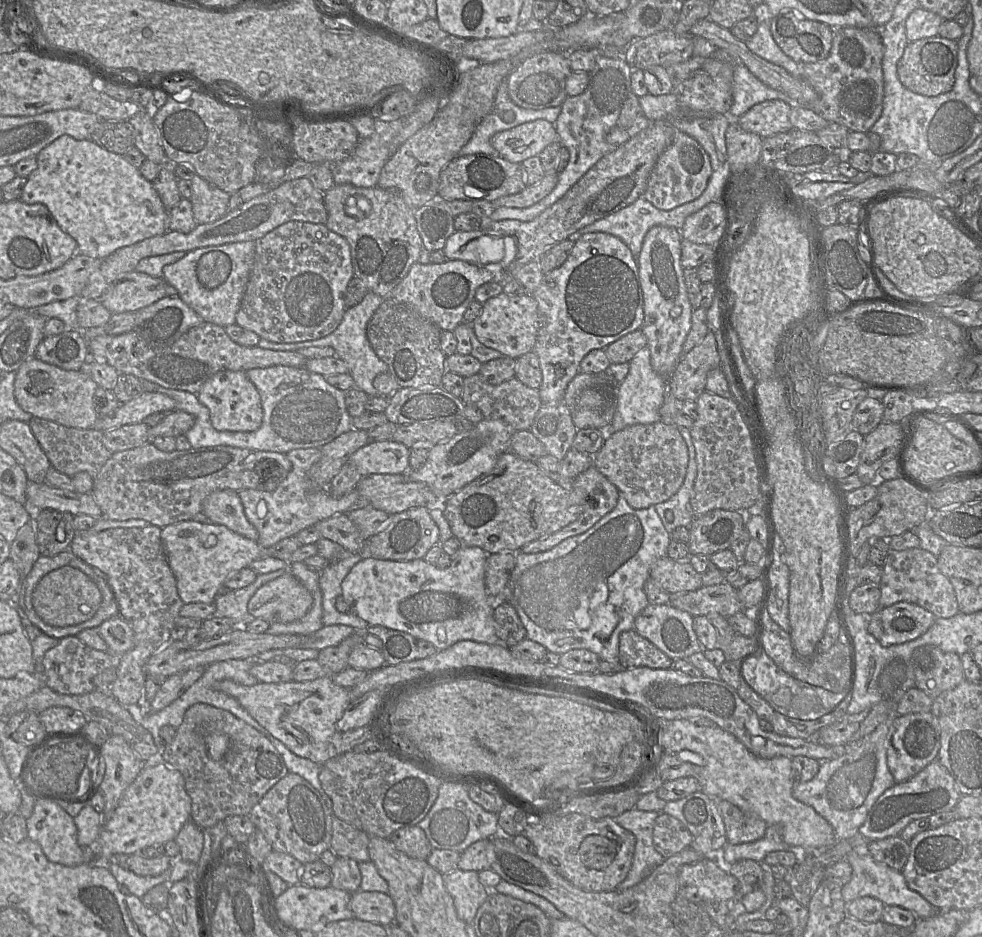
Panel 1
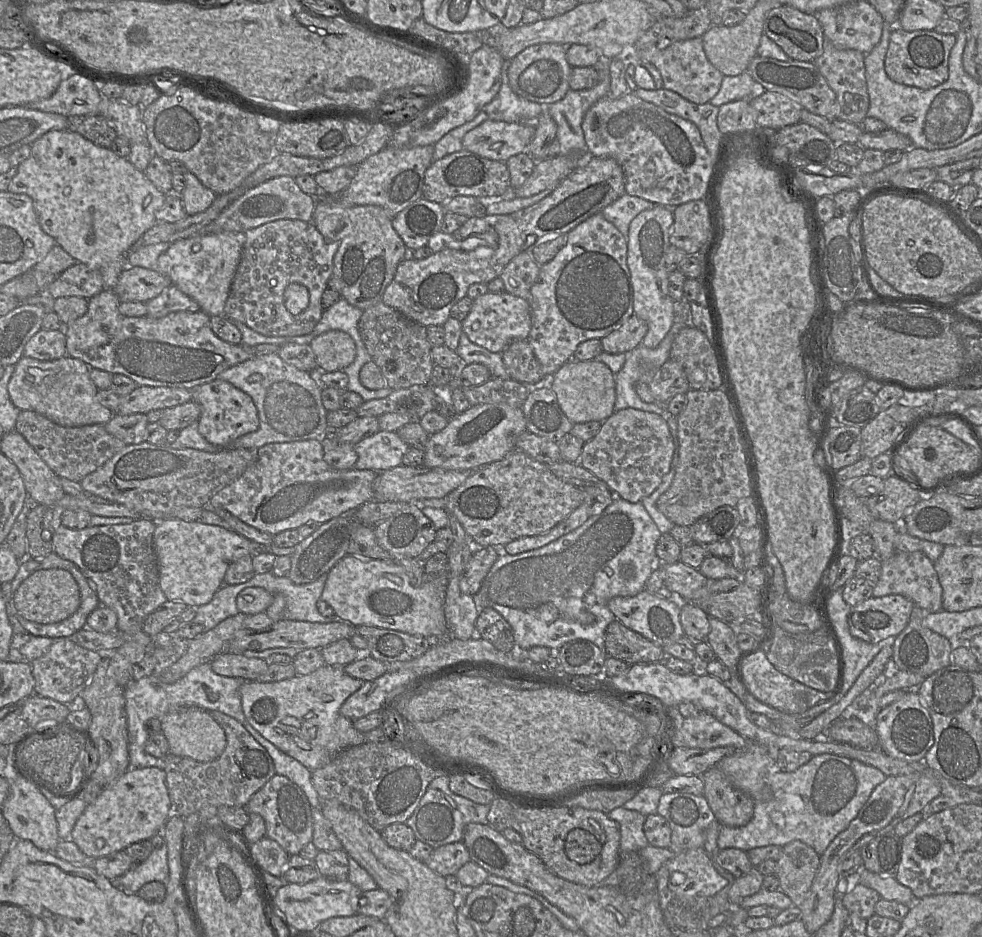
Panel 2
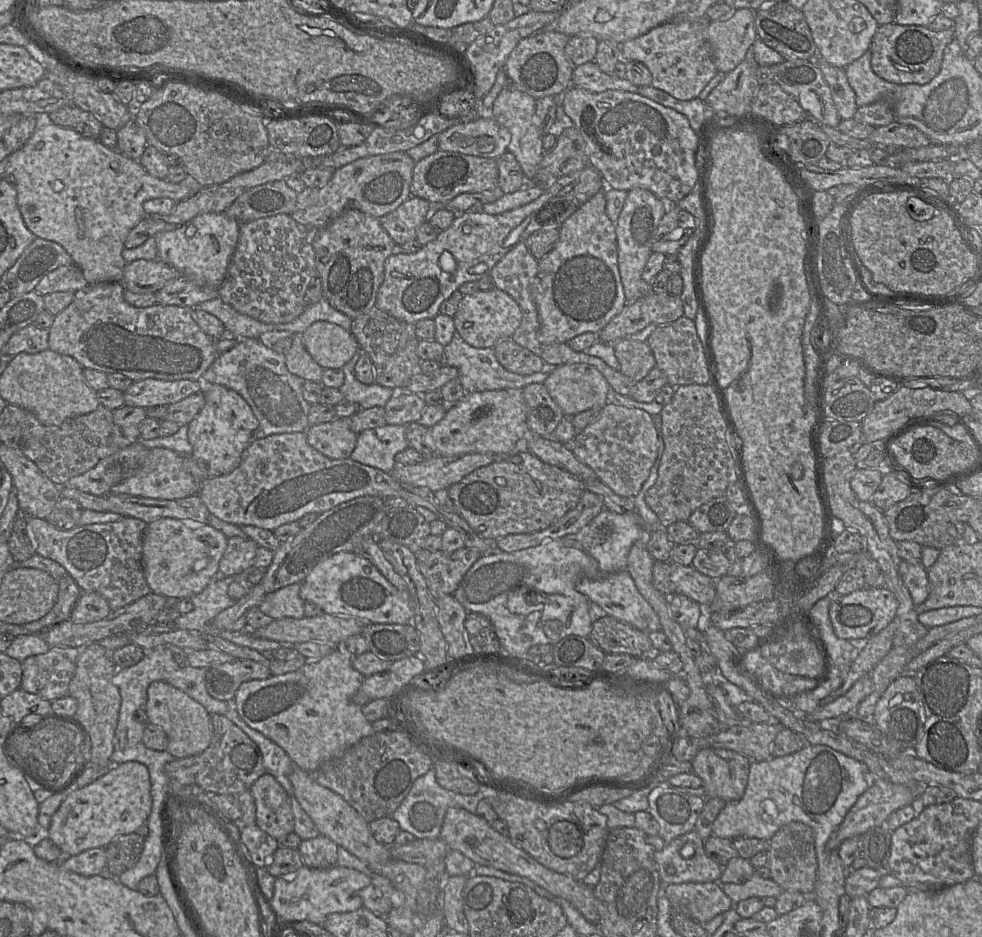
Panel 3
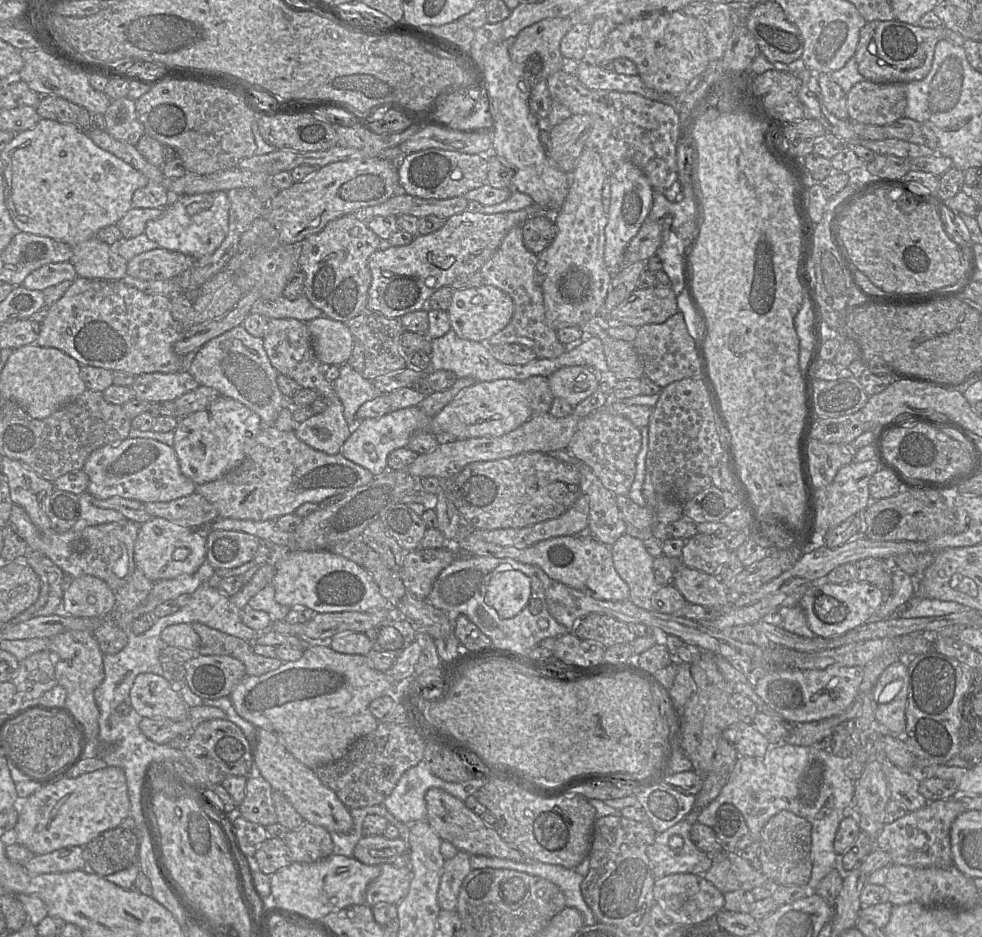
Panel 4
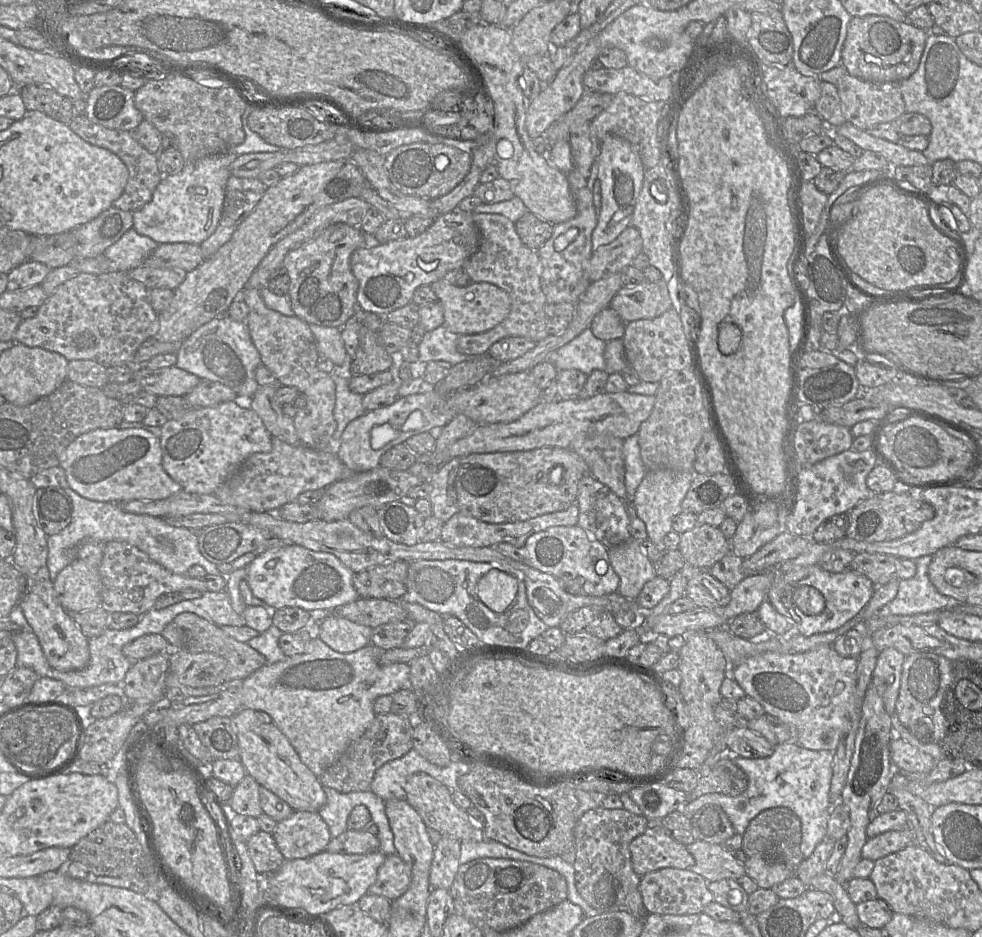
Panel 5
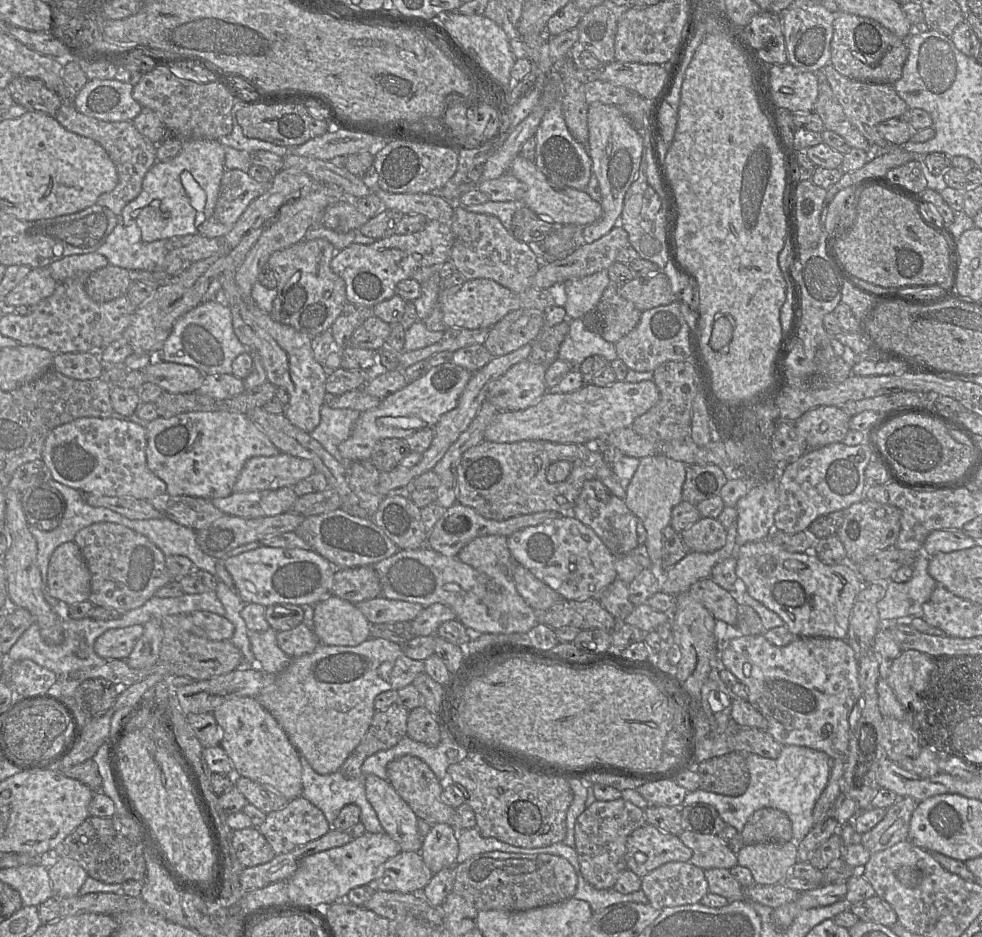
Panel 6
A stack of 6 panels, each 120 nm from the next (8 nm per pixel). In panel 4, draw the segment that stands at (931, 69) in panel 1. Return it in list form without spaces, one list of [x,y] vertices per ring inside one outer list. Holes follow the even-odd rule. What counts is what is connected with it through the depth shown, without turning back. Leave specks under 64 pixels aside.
[[[898,20],[867,22],[860,30],[854,54],[858,71],[874,83],[909,83],[922,80],[931,70],[936,44],[945,39],[946,29],[924,28]]]

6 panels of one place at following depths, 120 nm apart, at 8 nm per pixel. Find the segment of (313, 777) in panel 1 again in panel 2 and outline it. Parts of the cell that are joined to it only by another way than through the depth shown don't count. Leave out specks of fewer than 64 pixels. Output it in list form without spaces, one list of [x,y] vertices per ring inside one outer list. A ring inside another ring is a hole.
[[[238,721],[248,731],[248,733],[266,749],[270,755],[275,772],[278,775],[283,775],[301,788],[307,797],[308,802],[313,808],[320,808],[321,799],[316,792],[312,782],[311,773],[308,768],[300,762],[282,752],[270,741],[265,739],[257,730],[255,730],[249,722]]]

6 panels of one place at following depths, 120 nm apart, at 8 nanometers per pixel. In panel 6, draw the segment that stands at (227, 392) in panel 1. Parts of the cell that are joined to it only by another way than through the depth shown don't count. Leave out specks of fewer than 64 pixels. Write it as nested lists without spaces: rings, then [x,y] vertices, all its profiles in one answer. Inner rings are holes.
[[[227,411],[186,412],[171,418],[158,417],[145,428],[146,460],[149,469],[166,483],[167,494],[204,499],[228,497],[246,462],[256,456],[272,457],[280,453],[269,437],[245,413]]]

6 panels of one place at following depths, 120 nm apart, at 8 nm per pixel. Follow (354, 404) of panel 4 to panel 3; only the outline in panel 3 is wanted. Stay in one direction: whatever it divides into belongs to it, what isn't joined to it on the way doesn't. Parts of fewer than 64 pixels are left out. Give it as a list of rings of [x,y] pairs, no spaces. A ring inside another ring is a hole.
[[[358,348],[353,358],[342,367],[345,379],[339,390],[347,402],[359,405],[360,410],[374,406],[384,407],[397,390],[377,383],[363,384],[357,380],[354,368],[362,354],[364,354],[364,352],[361,348]]]

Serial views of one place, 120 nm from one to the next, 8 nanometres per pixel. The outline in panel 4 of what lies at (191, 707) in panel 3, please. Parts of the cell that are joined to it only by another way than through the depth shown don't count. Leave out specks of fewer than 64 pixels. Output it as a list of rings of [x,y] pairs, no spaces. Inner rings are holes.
[[[153,674],[137,675],[129,693],[130,703],[141,717],[184,720],[189,706],[166,678]]]

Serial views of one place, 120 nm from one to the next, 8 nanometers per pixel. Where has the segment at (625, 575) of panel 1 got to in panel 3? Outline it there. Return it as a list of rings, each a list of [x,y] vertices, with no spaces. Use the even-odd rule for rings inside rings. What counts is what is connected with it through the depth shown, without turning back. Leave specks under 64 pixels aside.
[[[657,456],[647,480],[633,498],[635,513],[618,514],[603,509],[577,533],[519,551],[496,549],[483,554],[467,571],[452,595],[468,613],[476,612],[490,620],[503,652],[524,656],[534,645],[553,646],[569,635],[589,638],[593,621],[607,614],[581,594],[576,584],[582,578],[595,579],[625,570],[632,545],[636,542],[647,544],[650,532],[662,528],[657,515],[645,501],[647,491],[657,479],[658,466]],[[519,587],[529,587],[546,594],[540,611],[515,614],[507,608],[509,593]]]

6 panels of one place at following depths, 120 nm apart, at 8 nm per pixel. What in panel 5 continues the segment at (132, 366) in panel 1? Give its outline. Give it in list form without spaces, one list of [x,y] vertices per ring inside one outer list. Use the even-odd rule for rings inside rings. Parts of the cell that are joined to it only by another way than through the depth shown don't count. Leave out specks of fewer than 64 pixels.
[[[112,271],[104,274],[78,273],[75,277],[67,280],[56,288],[56,290],[48,296],[47,300],[39,307],[37,315],[33,318],[23,319],[18,326],[14,341],[28,347],[40,347],[48,351],[56,352],[70,360],[93,360],[105,367],[111,366],[131,366],[135,369],[135,354],[142,343],[153,338],[159,330],[158,313],[154,310],[150,302],[149,291],[146,286],[140,282],[131,279],[127,272]]]

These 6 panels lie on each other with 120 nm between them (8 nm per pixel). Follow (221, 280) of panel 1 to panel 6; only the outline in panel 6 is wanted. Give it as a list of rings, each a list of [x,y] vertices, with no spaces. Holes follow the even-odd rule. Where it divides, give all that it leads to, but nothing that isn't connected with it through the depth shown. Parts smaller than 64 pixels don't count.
[[[183,139],[181,152],[169,161],[157,161],[146,173],[140,194],[122,210],[120,220],[126,228],[130,243],[175,239],[198,233],[198,228],[213,214],[221,180],[226,170],[225,150],[218,140]]]

